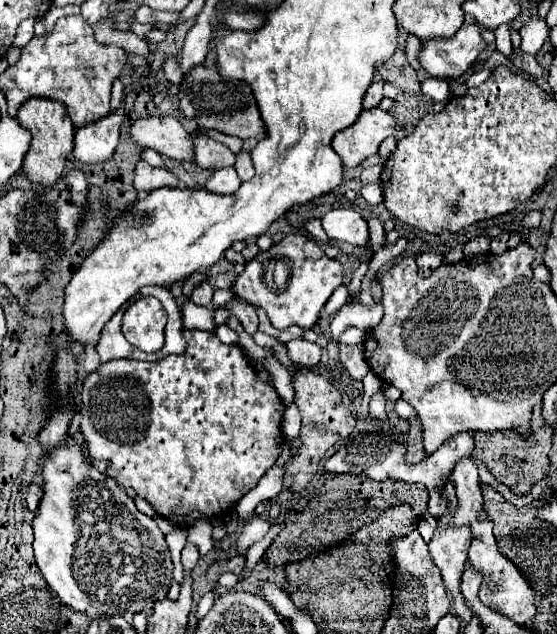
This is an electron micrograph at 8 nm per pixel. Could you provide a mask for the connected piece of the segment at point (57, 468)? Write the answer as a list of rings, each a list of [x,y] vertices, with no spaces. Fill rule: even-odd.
[[[58,350],[56,364],[54,364],[54,410],[50,420],[44,424],[36,440],[46,444],[52,450],[52,456],[46,460],[44,466],[44,496],[38,508],[38,514],[32,522],[34,526],[34,554],[36,564],[58,598],[68,604],[70,608],[88,614],[90,618],[96,616],[122,616],[122,614],[152,614],[152,608],[158,600],[168,596],[172,576],[172,558],[164,534],[156,526],[156,522],[142,514],[134,500],[116,486],[114,478],[108,478],[90,466],[90,460],[84,454],[80,444],[70,444],[70,394],[76,382],[76,362],[70,350]]]

